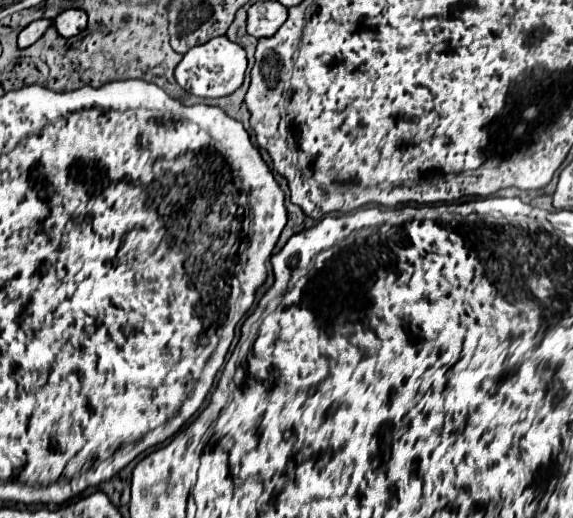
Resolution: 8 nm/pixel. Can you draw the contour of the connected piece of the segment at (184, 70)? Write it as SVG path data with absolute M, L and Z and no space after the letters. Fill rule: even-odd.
M223 35L223 37L215 37L203 45L195 47L195 49L189 49L185 53L185 57L181 59L181 63L175 67L175 81L187 93L193 93L193 95L205 97L205 99L217 99L217 97L231 95L243 83L245 69L247 69L245 49L237 43L233 43L227 35Z

